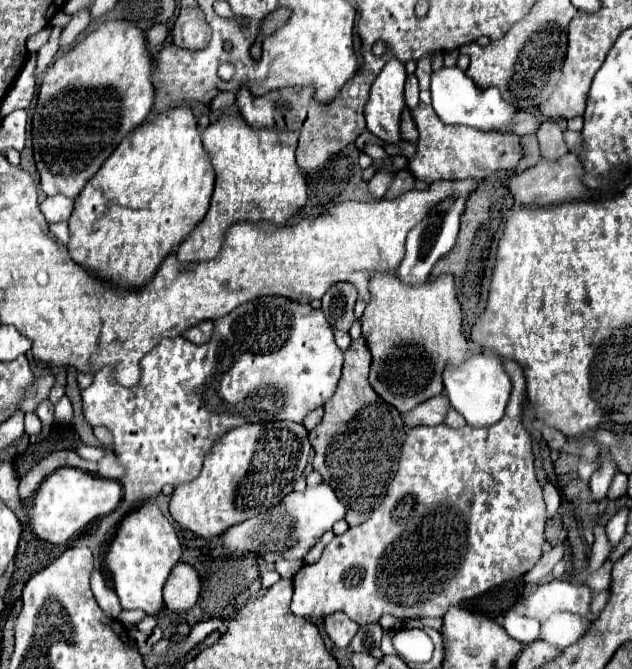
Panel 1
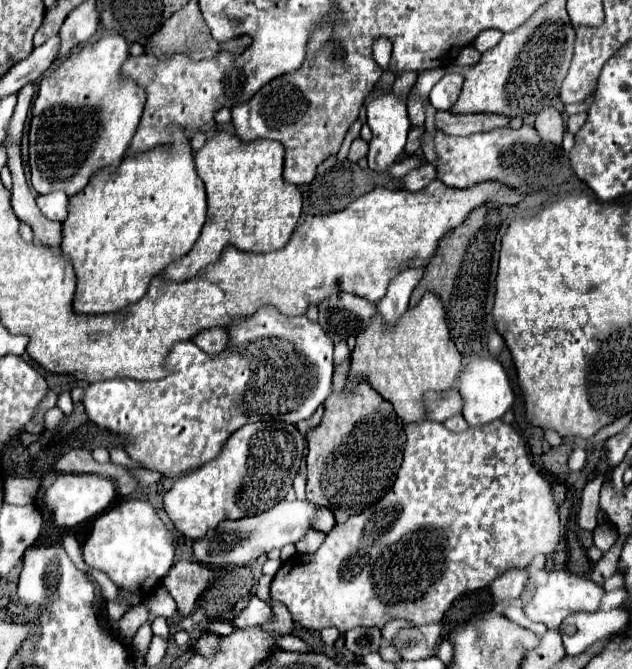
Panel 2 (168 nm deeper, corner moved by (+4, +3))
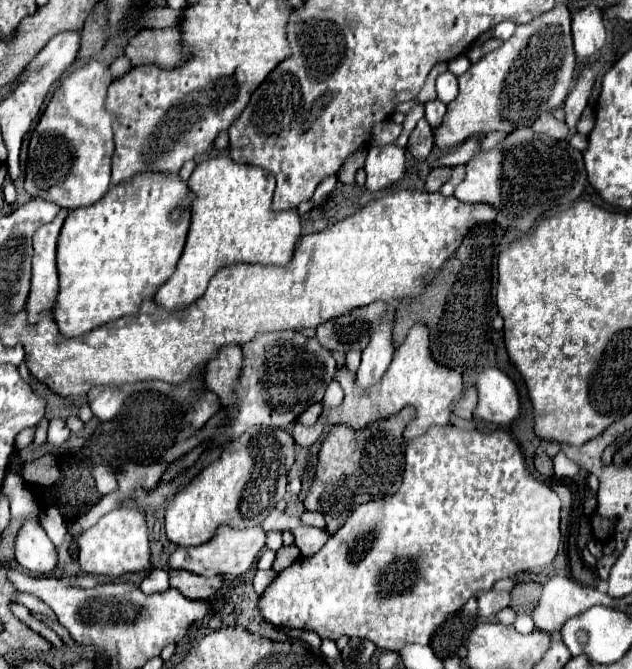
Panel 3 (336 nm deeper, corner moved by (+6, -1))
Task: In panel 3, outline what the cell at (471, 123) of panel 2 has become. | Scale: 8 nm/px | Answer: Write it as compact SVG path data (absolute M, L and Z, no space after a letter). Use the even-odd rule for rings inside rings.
M434 99L434 101L428 101L428 103L424 105L424 109L426 109L426 119L428 119L428 123L430 123L432 127L438 127L440 121L442 121L446 114L447 105L438 99Z

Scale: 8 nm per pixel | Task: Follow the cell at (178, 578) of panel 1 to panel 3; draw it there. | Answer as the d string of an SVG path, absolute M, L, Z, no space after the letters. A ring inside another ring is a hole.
M170 571L170 587L178 589L188 599L210 599L222 583L222 577L200 577L190 571Z

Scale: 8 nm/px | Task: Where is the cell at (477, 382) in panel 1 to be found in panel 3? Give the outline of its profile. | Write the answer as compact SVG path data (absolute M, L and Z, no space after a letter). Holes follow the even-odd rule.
M498 367L484 369L476 379L478 389L478 407L474 409L474 417L496 423L508 425L520 415L520 401L514 381L502 373Z

